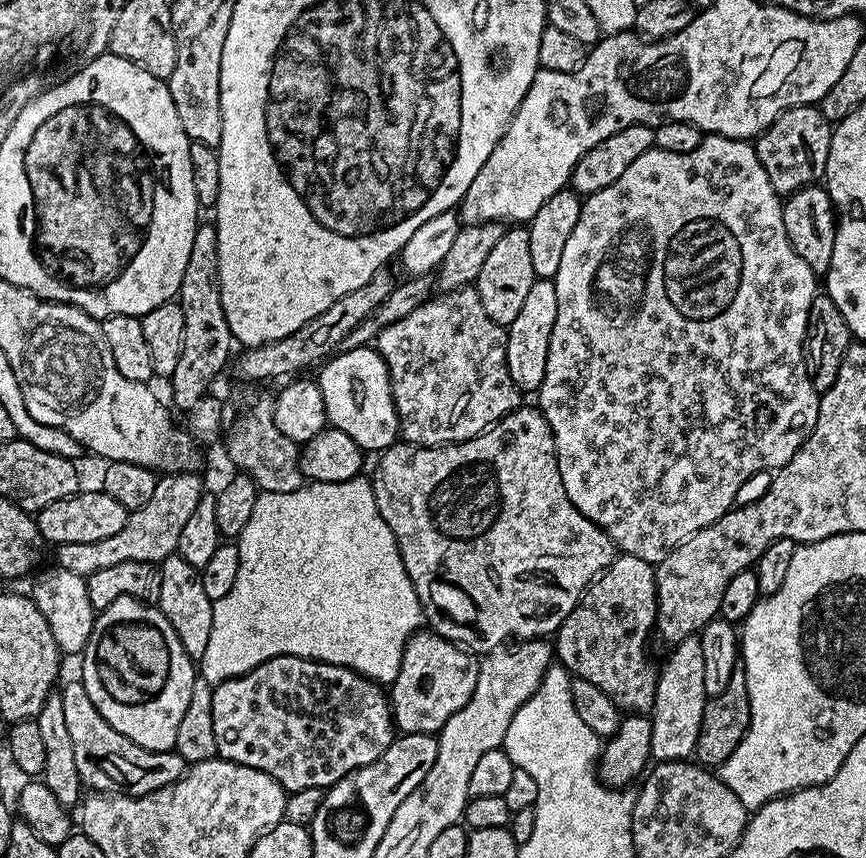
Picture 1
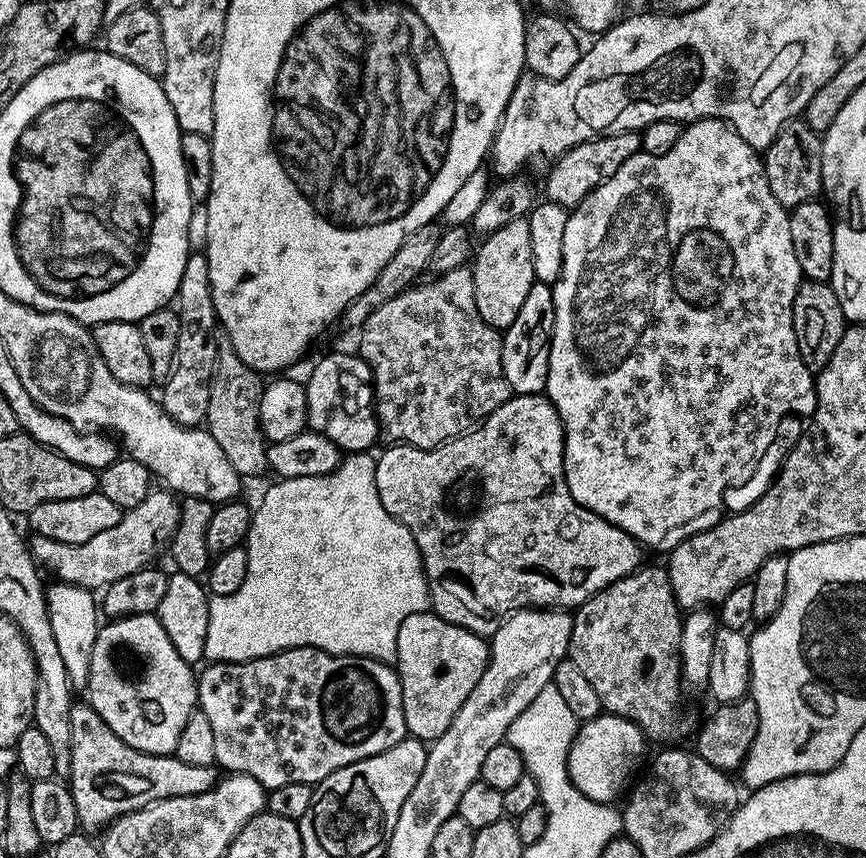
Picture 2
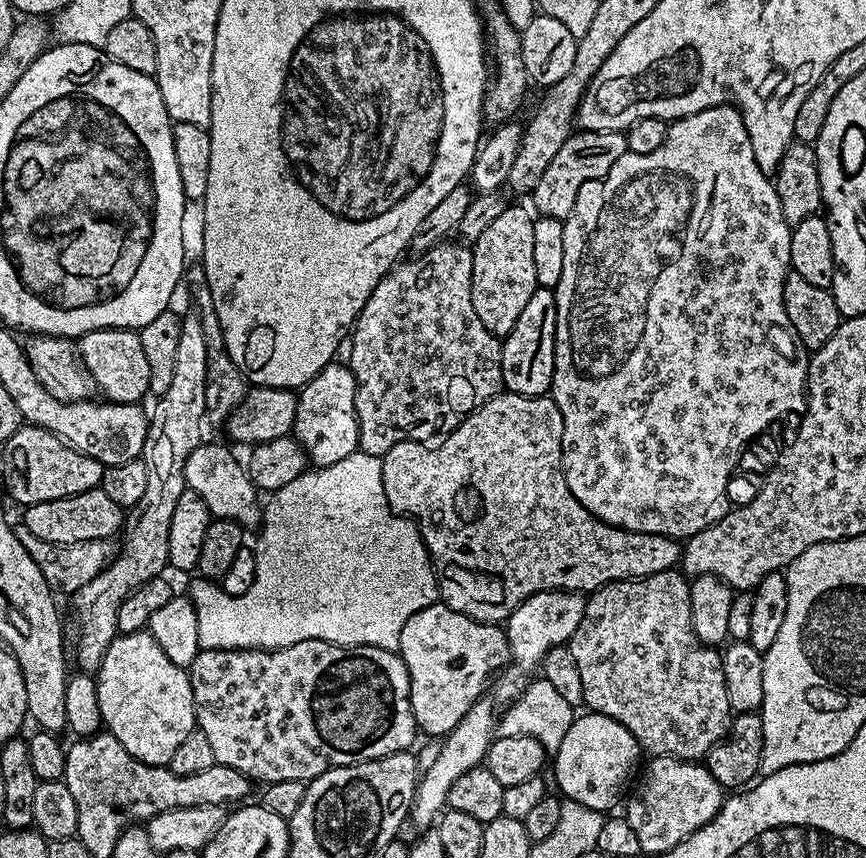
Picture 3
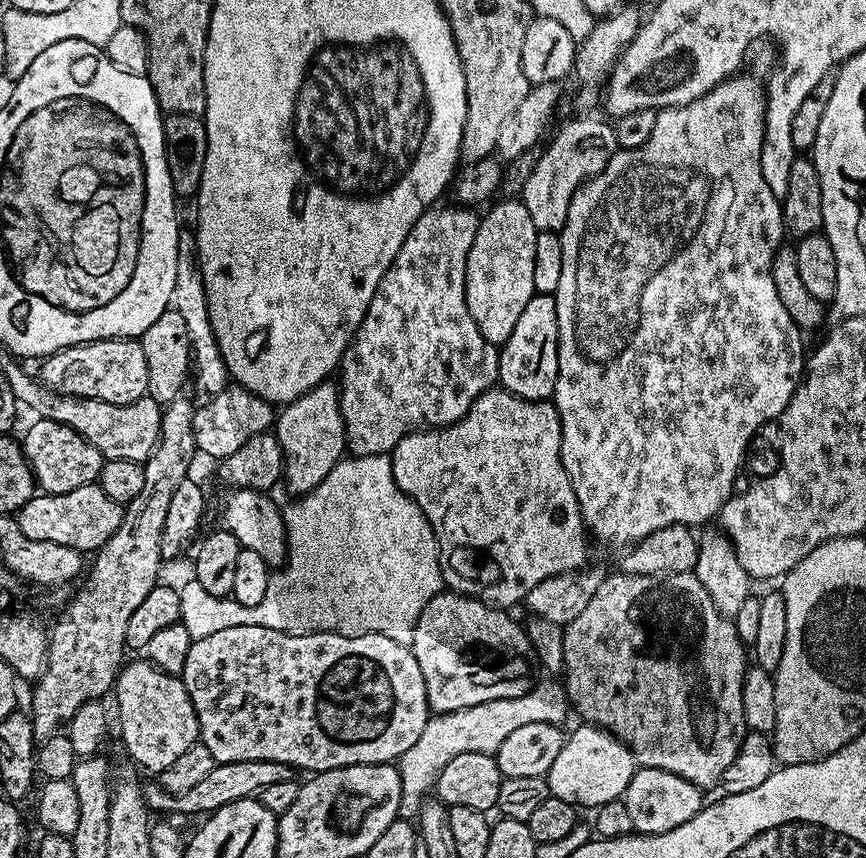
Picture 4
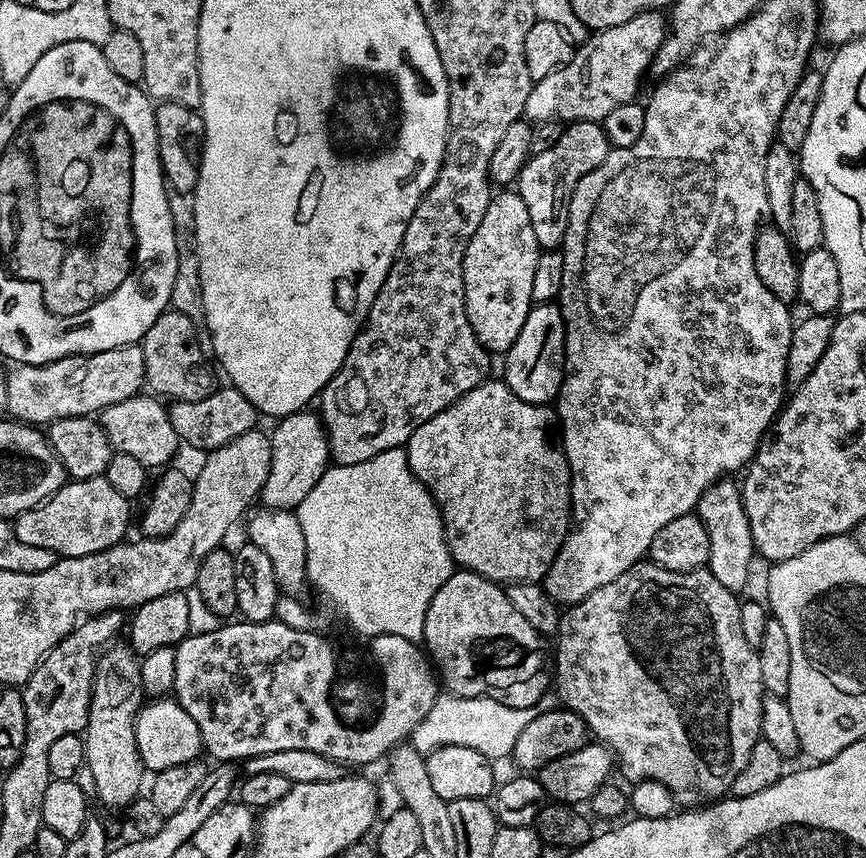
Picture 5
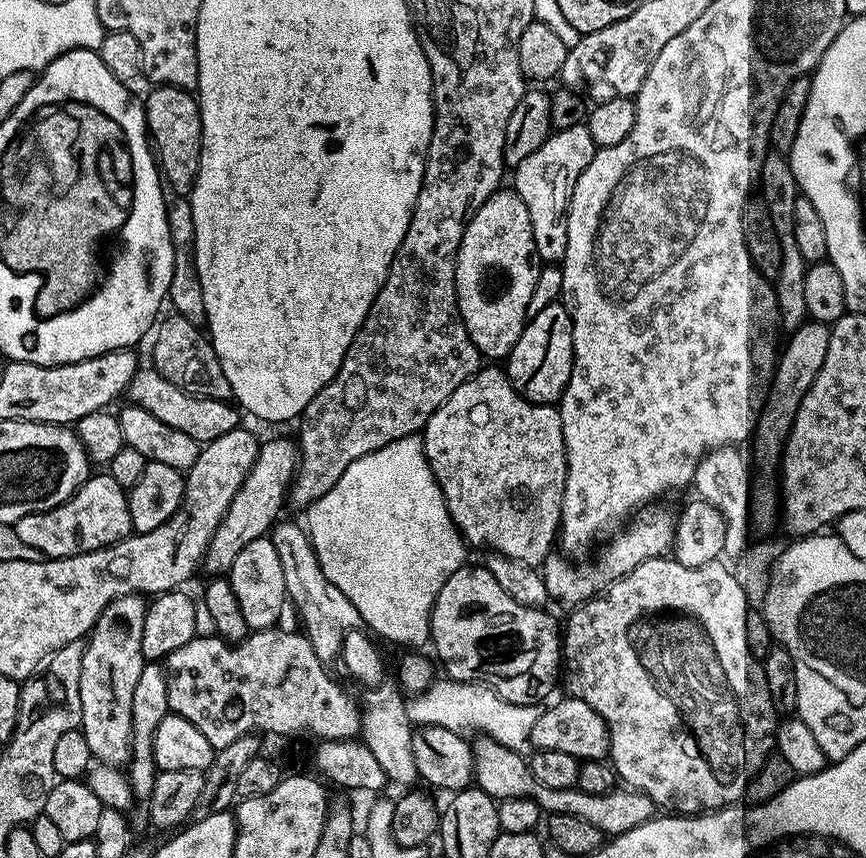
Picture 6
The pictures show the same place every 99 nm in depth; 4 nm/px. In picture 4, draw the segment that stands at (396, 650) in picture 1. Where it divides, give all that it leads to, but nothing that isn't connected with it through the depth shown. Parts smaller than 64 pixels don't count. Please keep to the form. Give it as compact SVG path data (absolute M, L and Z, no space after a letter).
M391 455L383 456L352 456L340 461L322 478L322 482L314 490L310 490L306 495L293 499L293 504L289 508L283 509L284 525L288 535L288 559L279 569L280 572L271 577L266 598L258 602L258 606L242 606L236 600L226 596L215 596L208 591L202 590L198 586L195 578L189 579L188 584L179 585L180 593L180 623L186 626L192 640L207 638L210 634L217 633L218 630L227 630L229 626L266 626L279 632L295 632L303 634L305 632L341 632L343 636L361 636L362 634L382 634L394 638L394 642L411 645L414 638L414 626L418 626L418 618L422 610L426 610L426 602L434 598L445 587L444 575L440 569L440 551L434 538L434 530L430 522L426 522L426 514L413 502L394 482L392 473Z

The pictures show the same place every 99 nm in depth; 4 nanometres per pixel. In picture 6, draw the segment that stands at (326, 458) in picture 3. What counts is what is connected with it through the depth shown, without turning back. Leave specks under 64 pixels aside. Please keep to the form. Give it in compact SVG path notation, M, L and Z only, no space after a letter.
M276 436L273 440L265 439L261 443L254 466L250 466L238 494L234 494L234 502L230 502L223 522L218 530L214 530L214 538L210 538L208 549L204 551L203 571L212 572L208 574L227 573L246 542L254 542L259 536L268 536L271 533L273 524L277 523L281 515L280 510L286 506L297 459L298 444L295 439L287 440L284 436Z

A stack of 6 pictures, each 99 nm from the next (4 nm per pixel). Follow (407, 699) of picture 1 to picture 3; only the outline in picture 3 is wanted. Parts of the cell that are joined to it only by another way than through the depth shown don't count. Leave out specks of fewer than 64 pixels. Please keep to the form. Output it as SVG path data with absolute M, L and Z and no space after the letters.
M443 602L426 606L408 619L406 626L402 626L398 654L404 660L410 678L410 706L416 727L428 738L443 738L452 732L454 726L462 722L470 706L474 706L474 702L484 695L490 677L499 673L510 660L508 634L499 623L475 620L458 610L450 610Z

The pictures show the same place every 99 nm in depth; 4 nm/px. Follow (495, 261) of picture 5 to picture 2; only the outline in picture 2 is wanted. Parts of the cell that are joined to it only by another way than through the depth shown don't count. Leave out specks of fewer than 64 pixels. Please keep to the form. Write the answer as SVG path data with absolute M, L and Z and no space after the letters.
M527 219L506 222L506 226L483 237L475 249L470 267L478 314L482 314L491 328L509 328L514 318L518 318L518 310L522 310L522 302L526 294L530 294L530 286L537 283L534 262L530 258L530 226Z

